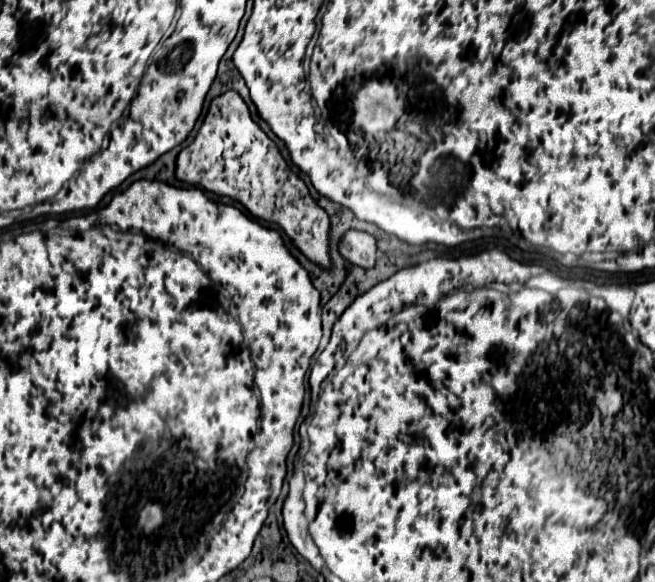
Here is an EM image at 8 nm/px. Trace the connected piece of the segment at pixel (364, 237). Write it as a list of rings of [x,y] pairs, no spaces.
[[[360,230],[344,232],[344,236],[338,244],[338,250],[344,256],[344,260],[348,260],[350,264],[360,266],[360,268],[372,268],[378,258],[378,248],[376,248],[374,236],[368,232],[360,232]]]

